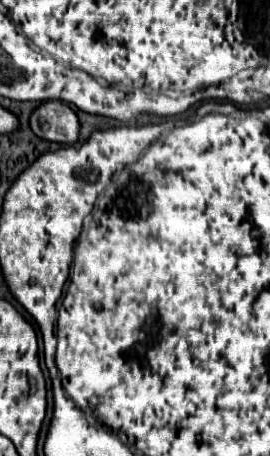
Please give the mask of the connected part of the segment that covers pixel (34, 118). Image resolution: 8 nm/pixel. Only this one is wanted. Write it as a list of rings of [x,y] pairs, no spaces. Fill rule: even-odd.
[[[43,102],[29,116],[29,128],[43,140],[73,144],[79,138],[77,114],[63,102]]]

